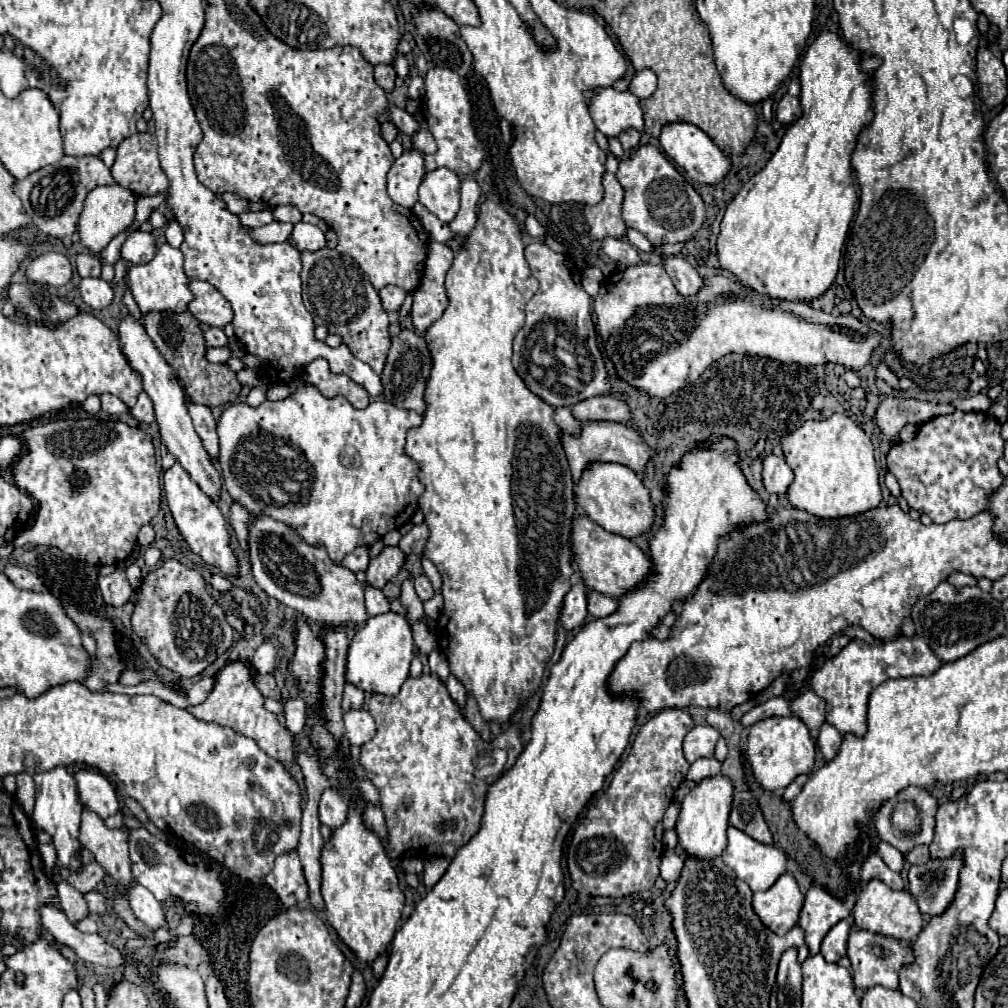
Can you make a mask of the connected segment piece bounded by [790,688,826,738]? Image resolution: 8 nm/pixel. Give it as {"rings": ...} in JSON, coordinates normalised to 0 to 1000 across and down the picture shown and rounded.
{"rings":[[[800,683],[784,696],[786,708],[792,710],[802,720],[806,732],[812,732],[813,720],[817,716],[817,702],[819,702],[819,696],[813,694],[806,683]]]}

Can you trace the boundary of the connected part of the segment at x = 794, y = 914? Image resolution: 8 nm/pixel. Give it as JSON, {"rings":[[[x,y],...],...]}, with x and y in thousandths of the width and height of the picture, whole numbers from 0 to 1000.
{"rings":[[[780,865],[766,877],[766,881],[750,885],[746,899],[766,925],[778,929],[792,915],[798,899],[798,885],[794,883],[790,871]]]}

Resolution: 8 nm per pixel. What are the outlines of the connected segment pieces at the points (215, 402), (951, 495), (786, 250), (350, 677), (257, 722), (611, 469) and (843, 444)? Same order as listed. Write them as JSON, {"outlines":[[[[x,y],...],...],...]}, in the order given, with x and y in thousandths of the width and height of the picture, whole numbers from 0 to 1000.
{"outlines":[[[[151,310],[141,315],[141,321],[163,353],[163,357],[173,365],[177,377],[181,379],[187,395],[192,401],[200,401],[206,405],[228,401],[238,393],[240,381],[234,375],[234,369],[230,369],[224,361],[210,361],[204,357],[204,337],[200,331],[200,325],[196,317],[188,310],[173,312],[173,310]]],[[[944,409],[917,419],[903,438],[891,438],[879,452],[901,502],[921,510],[925,518],[960,516],[978,504],[982,486],[996,478],[988,458],[996,452],[992,421],[978,409]]],[[[815,32],[802,48],[794,65],[794,103],[798,115],[780,129],[772,151],[750,175],[738,183],[738,187],[722,202],[710,238],[714,266],[726,270],[732,280],[746,286],[750,292],[782,300],[806,300],[817,294],[829,278],[835,244],[839,240],[851,198],[843,153],[855,125],[861,125],[865,119],[861,75],[867,67],[871,67],[871,63],[873,60],[869,58],[855,60],[849,50],[841,48],[825,32]]],[[[383,607],[377,611],[365,613],[363,621],[353,625],[347,643],[345,643],[345,657],[343,657],[343,675],[361,687],[367,688],[381,688],[393,690],[405,673],[407,657],[411,653],[411,635],[407,627],[407,617],[393,609]]],[[[228,657],[228,659],[224,659],[218,665],[208,690],[200,698],[192,700],[190,708],[196,714],[214,716],[218,720],[226,720],[232,726],[238,726],[240,730],[246,730],[246,732],[254,734],[258,744],[262,744],[272,754],[278,754],[280,758],[292,756],[290,730],[288,730],[288,726],[282,720],[278,720],[274,708],[262,704],[262,690],[252,681],[250,665],[242,657]]],[[[591,458],[579,468],[575,480],[571,482],[571,498],[583,508],[587,518],[619,534],[643,530],[651,514],[645,486],[639,482],[637,474],[633,474],[629,466],[609,458],[603,458],[603,460]]],[[[825,411],[819,417],[802,417],[780,433],[776,444],[782,462],[788,466],[788,478],[782,484],[782,496],[788,504],[800,506],[812,514],[835,514],[861,508],[873,500],[875,488],[867,444],[845,415]]]]}

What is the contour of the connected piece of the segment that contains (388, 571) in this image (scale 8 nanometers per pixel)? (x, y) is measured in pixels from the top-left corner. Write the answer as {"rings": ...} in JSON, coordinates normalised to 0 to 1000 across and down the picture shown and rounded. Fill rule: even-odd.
{"rings":[[[383,542],[377,552],[367,556],[367,562],[363,565],[363,579],[371,583],[381,583],[383,577],[387,577],[395,569],[401,556],[403,552],[397,548],[397,544]]]}

